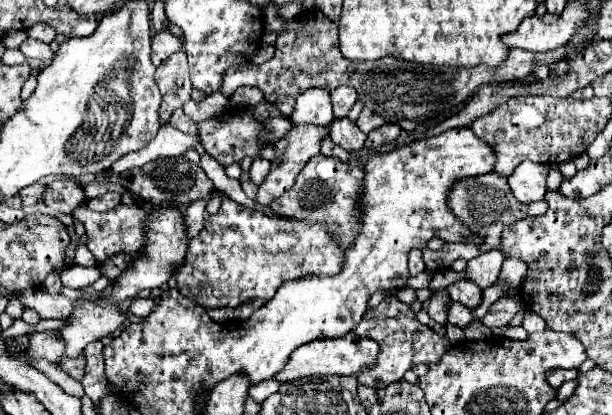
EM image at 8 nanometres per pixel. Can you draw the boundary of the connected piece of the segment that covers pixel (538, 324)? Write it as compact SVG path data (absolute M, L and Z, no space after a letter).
M527 310L525 312L525 320L523 320L523 328L531 334L531 332L535 332L535 330L545 330L545 320L539 316L539 314L535 314L535 312L531 312L531 310Z

